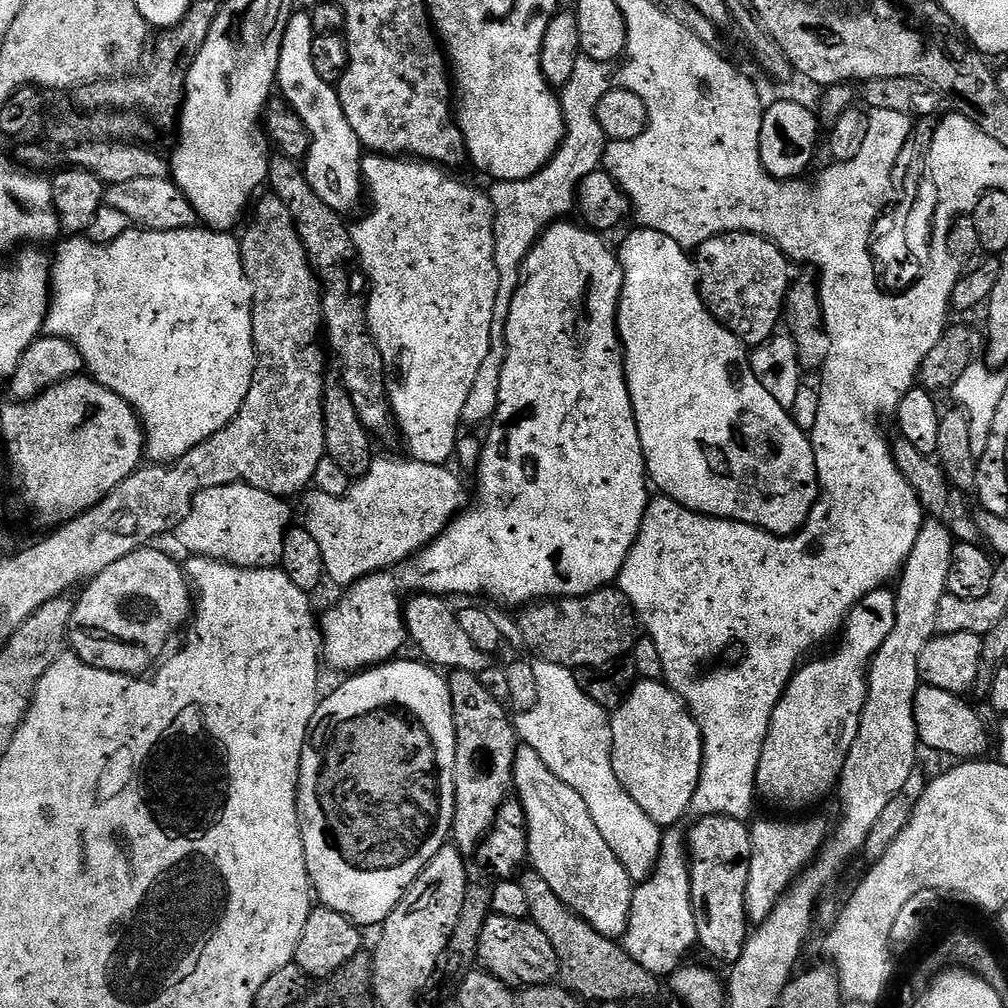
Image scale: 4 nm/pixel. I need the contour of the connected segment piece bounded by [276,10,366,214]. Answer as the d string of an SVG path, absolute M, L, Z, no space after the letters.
M307 11L292 13L282 42L276 82L279 95L299 114L308 130L308 137L312 139L308 158L303 161L302 167L308 175L310 186L314 186L314 194L318 194L318 198L322 198L330 210L349 214L366 192L364 175L360 172L362 145L350 122L346 122L346 110L342 110L339 91L333 85L322 82L322 77L314 71L314 58L310 58L310 53L316 35L312 28L312 17Z

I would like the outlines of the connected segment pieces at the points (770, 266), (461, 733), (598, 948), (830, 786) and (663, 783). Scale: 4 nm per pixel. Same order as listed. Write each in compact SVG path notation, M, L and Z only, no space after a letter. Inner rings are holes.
M727 232L721 236L710 238L706 242L702 242L699 248L695 249L694 263L696 266L696 274L700 282L700 296L704 299L704 305L708 307L712 317L716 319L719 324L726 326L726 330L733 332L733 334L736 335L746 346L763 345L777 335L778 329L776 329L776 323L778 325L781 323L782 313L784 311L784 295L787 294L790 283L790 275L788 276L790 261L788 257L784 255L781 248L772 243L772 241L762 238L761 236L755 236L749 232Z
M453 671L447 677L450 690L450 702L454 710L454 730L456 731L456 749L454 750L454 822L451 839L465 857L471 857L486 838L492 828L494 818L502 802L513 795L512 767L516 761L518 737L513 717L509 709L496 701L496 696L483 684L481 677L474 672Z
M525 871L519 882L526 894L526 902L530 904L528 915L532 924L550 938L550 946L554 946L554 954L558 954L560 963L559 979L573 996L584 1002L597 1000L600 1004L612 1004L615 1000L648 1000L659 994L661 981L638 966L623 943L598 934L594 926L587 924L576 912L571 912L554 890L546 886L542 874Z
M885 586L866 594L866 598L859 600L844 617L840 645L837 646L836 653L833 656L824 656L821 660L809 659L793 672L792 680L786 686L778 706L774 706L774 714L770 718L758 762L756 791L761 801L769 800L780 808L808 808L811 804L818 803L823 796L828 796L831 792L833 795L846 766L850 746L854 746L854 738L858 738L860 715L868 697L867 671L882 642L886 642L890 630L894 630L895 605L896 593L891 587Z
M643 680L633 684L631 692L611 713L612 721L612 765L614 774L618 774L618 782L654 818L661 830L677 827L684 815L689 815L692 799L700 781L702 758L704 757L704 740L700 736L700 727L692 717L688 707L684 705L680 695L673 692L667 684L660 680Z

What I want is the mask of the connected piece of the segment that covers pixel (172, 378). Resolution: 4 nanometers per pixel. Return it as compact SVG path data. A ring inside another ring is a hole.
M204 226L169 232L130 230L109 244L95 244L84 234L68 236L57 246L56 256L54 252L50 260L50 299L43 331L73 344L84 359L87 375L106 386L106 390L114 390L114 394L121 396L136 411L144 428L144 451L151 463L171 464L173 460L181 460L186 453L194 450L194 446L218 434L218 430L235 418L252 385L256 369L256 347L252 337L252 283L244 269L240 241L235 235Z

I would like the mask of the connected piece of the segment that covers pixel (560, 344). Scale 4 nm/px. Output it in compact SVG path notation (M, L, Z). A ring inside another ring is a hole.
M583 223L551 224L543 236L528 251L524 263L523 276L510 302L510 314L506 318L506 358L502 366L502 378L498 390L498 410L490 421L487 429L488 441L480 452L480 465L476 468L476 492L480 497L472 509L461 511L444 531L420 552L416 552L409 560L395 564L363 576L356 583L343 589L344 597L322 616L322 656L343 674L355 674L365 668L374 668L377 664L387 664L389 660L399 657L400 639L405 639L406 629L402 615L402 601L417 594L429 596L492 596L504 604L520 604L527 606L533 602L549 598L567 598L585 596L597 592L599 588L607 588L619 577L622 566L638 538L638 530L642 526L642 518L648 509L650 499L650 481L648 467L644 464L642 442L638 438L638 426L634 418L634 410L630 402L630 390L624 373L624 347L620 345L620 331L616 328L616 311L620 305L620 291L624 285L624 271L620 265L620 257L615 251L608 249L608 244L601 233L585 226Z

